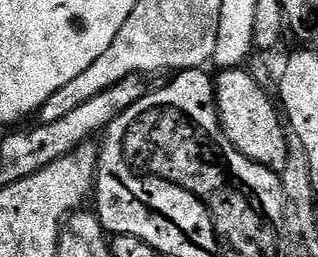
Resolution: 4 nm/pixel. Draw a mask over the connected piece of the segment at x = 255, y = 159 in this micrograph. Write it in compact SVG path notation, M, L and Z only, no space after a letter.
M246 68L225 69L218 75L220 77L214 78L215 106L219 109L219 125L225 131L229 143L233 143L237 152L253 163L272 169L277 174L283 173L289 135L273 97L271 102L268 90Z

